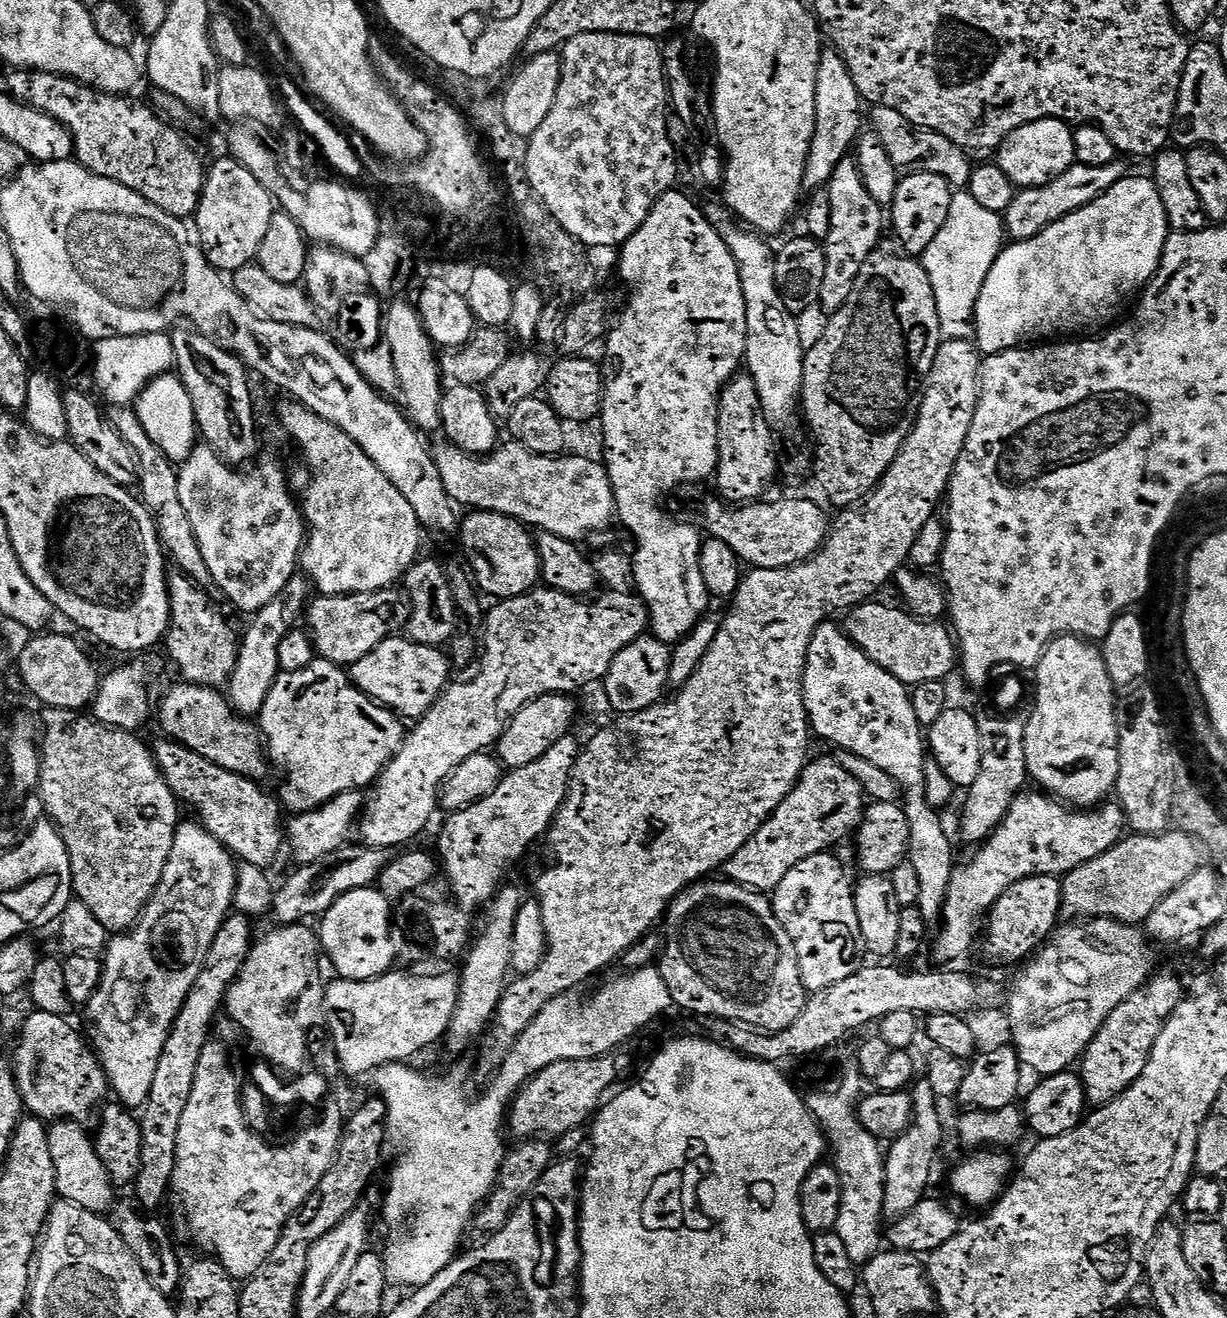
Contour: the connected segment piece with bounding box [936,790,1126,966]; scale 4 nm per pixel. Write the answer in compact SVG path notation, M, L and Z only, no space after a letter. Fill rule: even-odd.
M1035 790L1020 792L1004 816L1004 820L986 841L975 849L969 864L962 863L955 869L950 880L948 897L945 900L942 923L939 925L940 937L936 940L937 965L952 966L955 960L960 960L972 948L976 935L981 935L982 921L992 911L992 908L1002 898L1002 894L1015 883L1034 875L1052 875L1063 878L1073 872L1078 866L1098 858L1098 854L1106 854L1116 844L1121 843L1126 832L1126 817L1119 803L1101 803L1091 810L1077 810L1065 801L1043 791Z

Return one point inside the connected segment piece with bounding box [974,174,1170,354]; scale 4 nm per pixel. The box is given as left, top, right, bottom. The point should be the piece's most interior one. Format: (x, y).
(1075, 274)

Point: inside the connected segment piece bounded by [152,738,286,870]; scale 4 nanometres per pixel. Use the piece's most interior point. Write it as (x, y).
(248, 821)

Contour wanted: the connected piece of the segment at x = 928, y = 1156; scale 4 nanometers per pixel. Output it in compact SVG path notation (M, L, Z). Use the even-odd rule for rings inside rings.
M928 1082L919 1084L915 1085L912 1092L912 1124L901 1136L891 1141L892 1149L888 1148L886 1152L884 1207L888 1210L897 1208L896 1212L900 1214L911 1211L929 1195L928 1183L932 1180L932 1167L944 1144L944 1124L936 1109L938 1097Z

